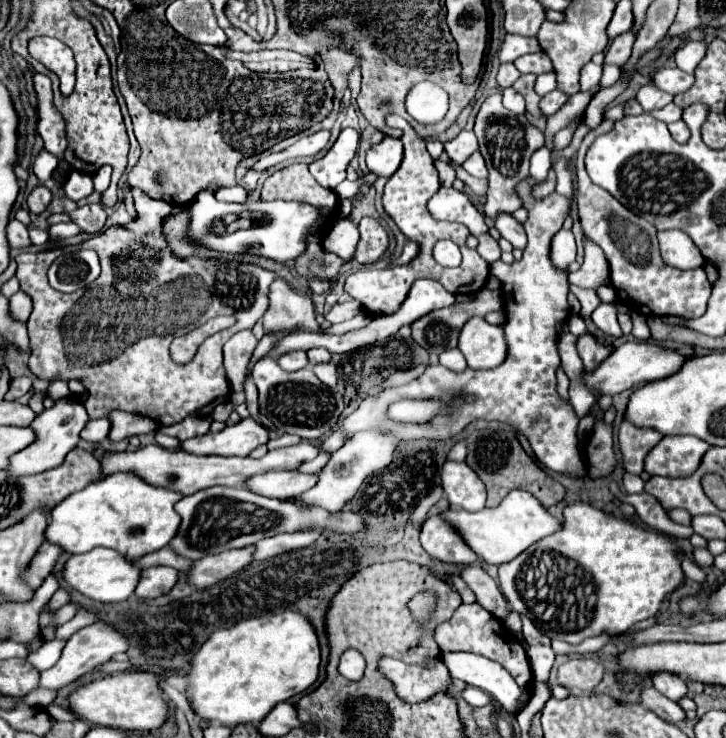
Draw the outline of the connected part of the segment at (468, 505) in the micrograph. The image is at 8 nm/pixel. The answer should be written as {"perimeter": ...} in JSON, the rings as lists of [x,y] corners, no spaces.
{"perimeter":[[[446,461],[442,467],[442,487],[450,507],[466,511],[480,511],[484,507],[484,483],[466,463]]]}

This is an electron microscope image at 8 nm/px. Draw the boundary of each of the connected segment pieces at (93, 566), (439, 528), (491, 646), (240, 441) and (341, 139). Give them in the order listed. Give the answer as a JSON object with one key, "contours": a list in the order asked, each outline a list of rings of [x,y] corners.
{"contours":[[[[92,549],[82,555],[72,555],[62,571],[62,577],[66,585],[84,597],[100,603],[116,603],[116,601],[126,601],[138,583],[140,569],[134,567],[132,561],[126,561],[122,555],[118,555],[112,549]]],[[[430,515],[426,519],[420,531],[420,543],[428,551],[428,555],[440,559],[442,563],[454,563],[454,565],[476,563],[476,553],[438,515]]],[[[462,603],[454,611],[450,621],[444,621],[434,629],[434,639],[442,651],[444,649],[468,651],[468,653],[476,653],[476,655],[494,659],[496,663],[506,667],[506,671],[516,679],[520,689],[524,689],[520,703],[522,703],[522,707],[526,705],[526,701],[530,699],[530,683],[532,683],[532,669],[528,663],[526,651],[524,651],[522,643],[514,637],[514,633],[502,621],[498,621],[494,615],[490,615],[486,609],[482,609],[478,603],[472,603],[472,605]]],[[[246,417],[238,423],[226,425],[218,433],[206,433],[206,435],[182,441],[180,449],[192,455],[206,455],[204,451],[236,451],[236,453],[226,453],[224,457],[232,457],[232,455],[246,457],[250,455],[252,449],[256,449],[266,441],[268,441],[268,431],[252,417]]],[[[342,129],[336,143],[328,149],[328,153],[310,165],[310,173],[322,187],[334,190],[347,176],[347,167],[358,149],[358,131]]]]}

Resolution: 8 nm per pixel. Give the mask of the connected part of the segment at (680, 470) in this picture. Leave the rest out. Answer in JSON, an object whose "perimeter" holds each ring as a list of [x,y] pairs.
{"perimeter":[[[692,435],[664,437],[644,459],[644,469],[650,475],[688,477],[694,473],[710,445]]]}

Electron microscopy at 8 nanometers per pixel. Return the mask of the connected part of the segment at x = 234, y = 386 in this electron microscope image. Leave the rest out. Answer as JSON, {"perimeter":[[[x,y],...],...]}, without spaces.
{"perimeter":[[[240,331],[234,337],[230,337],[230,341],[224,345],[224,369],[232,393],[244,391],[246,365],[256,345],[258,341],[252,335],[252,331]]]}

